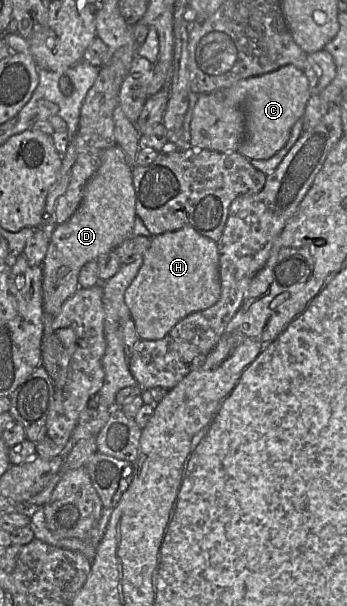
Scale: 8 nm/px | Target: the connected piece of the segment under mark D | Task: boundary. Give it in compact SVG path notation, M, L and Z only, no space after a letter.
M118 144L103 150L100 159L101 164L87 183L77 211L53 231L42 263L43 311L53 317L60 313L65 301L78 290L78 276L82 267L114 250L133 235L136 196L132 166L127 163L124 151Z

